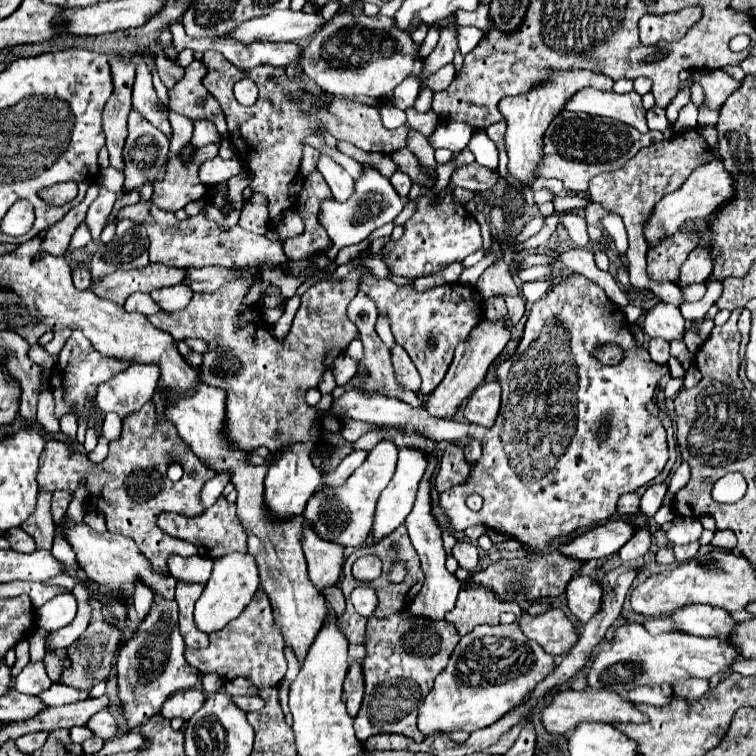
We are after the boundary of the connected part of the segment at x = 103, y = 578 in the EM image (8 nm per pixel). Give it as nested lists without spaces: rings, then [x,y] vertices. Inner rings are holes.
[[[65,517],[55,521],[55,525],[63,527],[63,539],[73,547],[79,567],[95,583],[107,585],[111,589],[123,589],[125,597],[133,597],[135,581],[143,579],[151,587],[151,591],[155,593],[161,591],[161,595],[165,595],[167,599],[175,597],[175,579],[171,575],[153,575],[153,571],[149,571],[149,563],[145,563],[145,557],[137,551],[137,545],[133,543],[133,539],[125,535],[115,535],[115,533],[97,533],[89,525],[73,523],[73,521],[67,521]]]

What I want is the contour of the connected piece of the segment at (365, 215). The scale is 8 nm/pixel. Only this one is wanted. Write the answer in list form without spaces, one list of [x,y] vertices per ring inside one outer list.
[[[363,165],[363,173],[355,181],[355,193],[347,201],[339,203],[337,199],[331,197],[321,203],[319,223],[325,227],[329,239],[333,242],[333,247],[327,252],[328,259],[334,262],[340,249],[365,241],[377,227],[393,221],[401,211],[403,211],[403,201],[389,183],[389,179],[383,177],[375,167]]]

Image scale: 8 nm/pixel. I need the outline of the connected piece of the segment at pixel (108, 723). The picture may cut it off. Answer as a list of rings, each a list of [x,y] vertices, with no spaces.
[[[99,711],[99,713],[95,713],[89,721],[87,721],[87,725],[85,725],[87,729],[91,729],[91,733],[93,735],[97,735],[97,737],[101,737],[101,739],[113,739],[115,737],[115,731],[117,731],[117,723],[115,723],[115,719],[111,717],[111,713],[109,711]]]

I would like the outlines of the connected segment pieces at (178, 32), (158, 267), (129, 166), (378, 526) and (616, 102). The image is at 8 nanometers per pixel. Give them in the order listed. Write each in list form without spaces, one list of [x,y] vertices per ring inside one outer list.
[[[175,22],[170,27],[173,35],[173,48],[181,52],[190,48],[195,52],[205,52],[210,49],[221,51],[239,71],[247,73],[249,69],[257,65],[285,65],[289,61],[297,61],[301,49],[295,43],[239,43],[233,39],[224,38],[190,38],[184,26],[180,22]]]
[[[149,263],[143,269],[109,273],[99,281],[91,281],[89,289],[97,297],[103,297],[117,305],[123,305],[125,299],[135,291],[151,293],[153,289],[169,287],[175,283],[183,283],[183,269],[167,267],[161,263]]]
[[[131,109],[129,137],[127,137],[127,143],[123,149],[123,157],[125,157],[125,187],[123,187],[123,191],[131,191],[133,187],[143,187],[145,183],[155,181],[155,175],[161,169],[161,165],[165,163],[167,153],[169,153],[169,139],[157,127],[153,127],[139,111]]]
[[[413,449],[399,451],[395,477],[381,493],[373,515],[373,543],[379,543],[383,537],[387,537],[399,525],[405,523],[407,515],[411,513],[417,493],[417,483],[421,481],[425,463],[427,459],[421,455],[421,451]]]
[[[585,87],[577,91],[573,97],[569,97],[569,101],[565,103],[565,111],[611,117],[641,133],[649,131],[641,97],[635,91],[617,95],[615,91],[599,91],[593,87]]]

